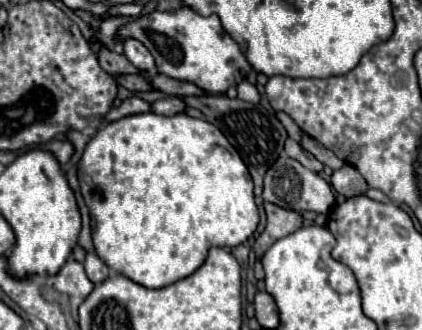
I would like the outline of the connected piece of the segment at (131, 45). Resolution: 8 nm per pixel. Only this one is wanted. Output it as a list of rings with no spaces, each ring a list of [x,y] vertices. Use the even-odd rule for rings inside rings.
[[[135,38],[125,40],[125,56],[135,68],[155,74],[155,60],[153,60],[151,52],[139,40],[135,40]]]

